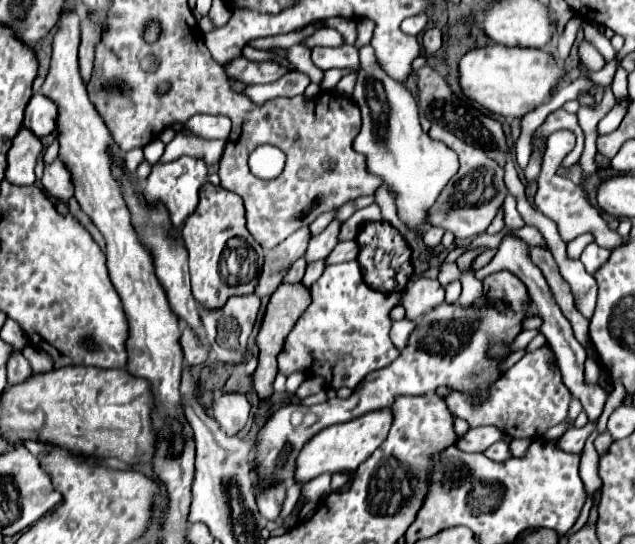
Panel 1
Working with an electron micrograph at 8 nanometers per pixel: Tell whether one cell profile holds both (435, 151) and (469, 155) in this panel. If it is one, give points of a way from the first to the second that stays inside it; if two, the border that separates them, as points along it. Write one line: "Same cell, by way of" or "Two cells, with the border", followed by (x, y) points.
Two cells, with the border (428, 133), (430, 138), (444, 142), (446, 146), (454, 150), (459, 158), (458, 173), (442, 192)

